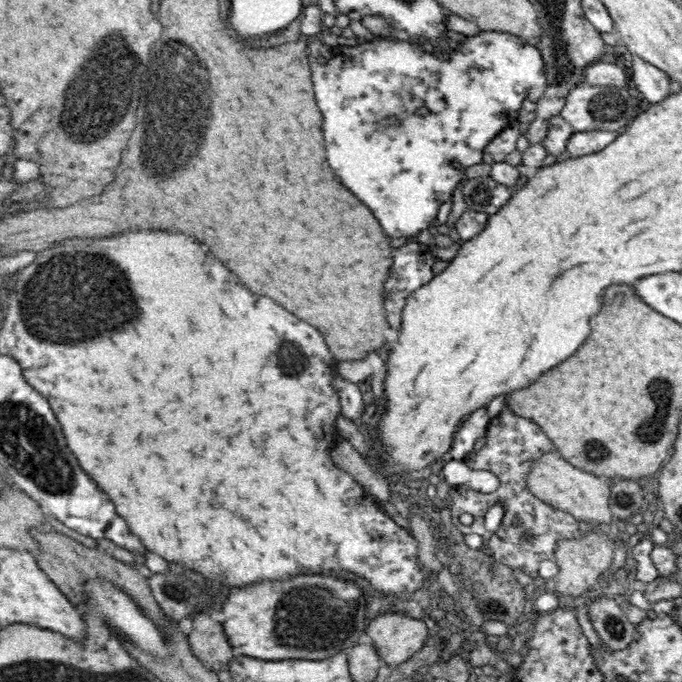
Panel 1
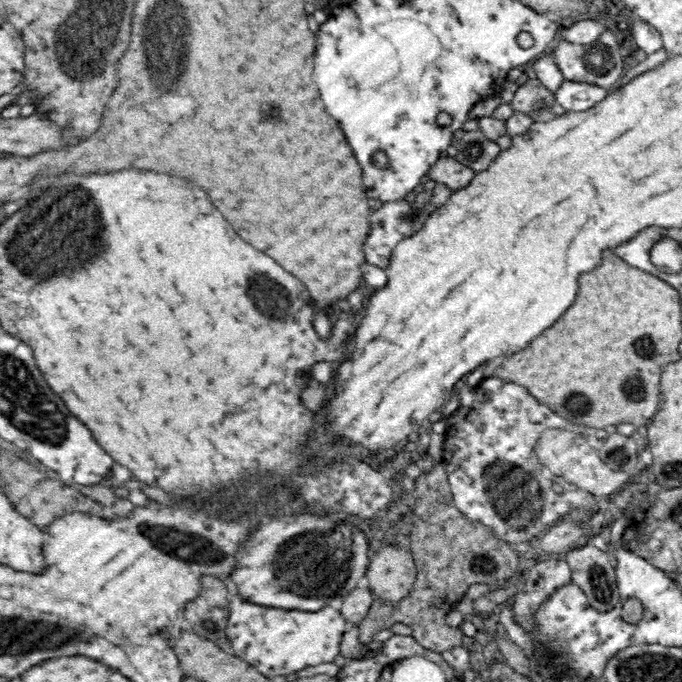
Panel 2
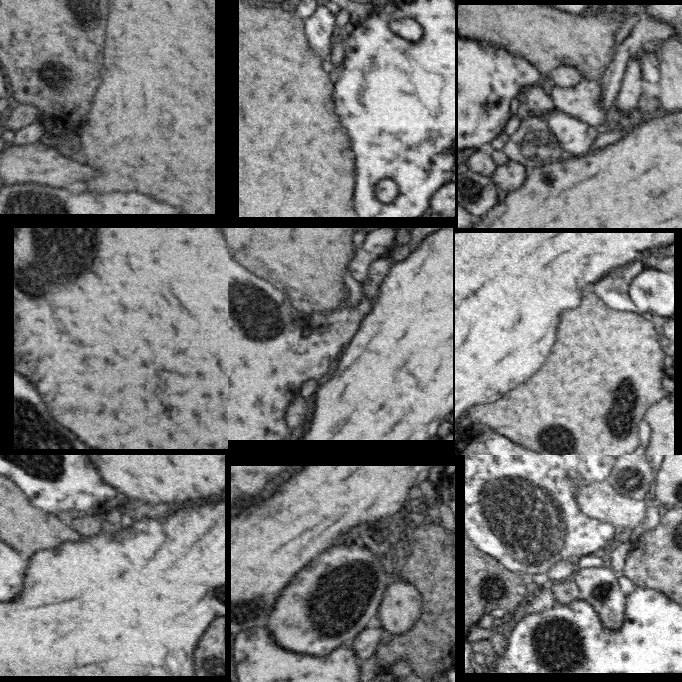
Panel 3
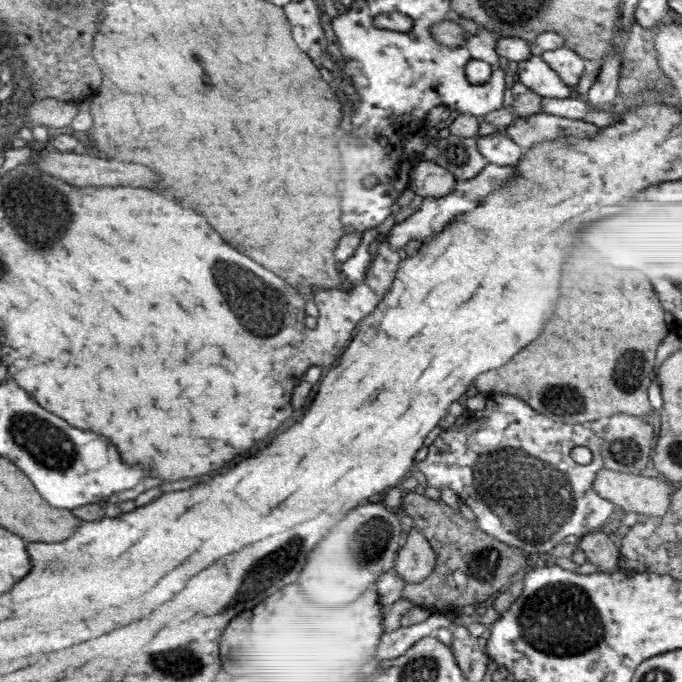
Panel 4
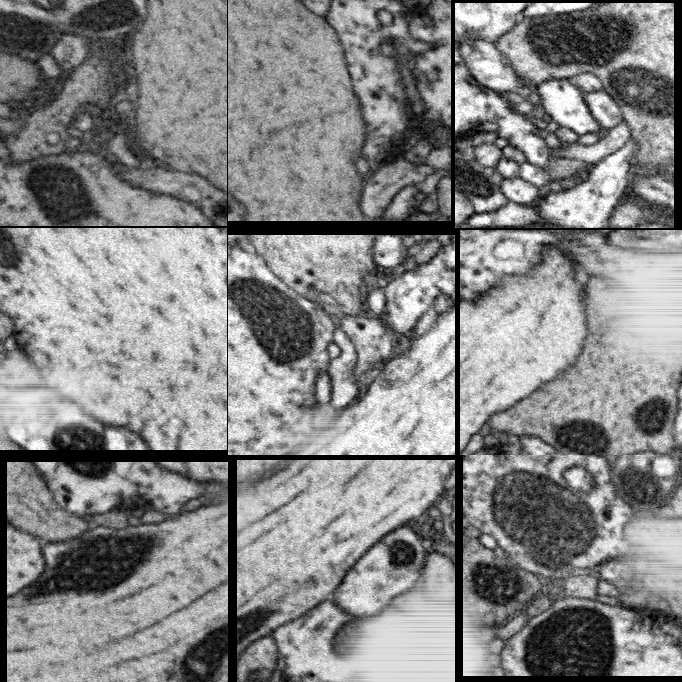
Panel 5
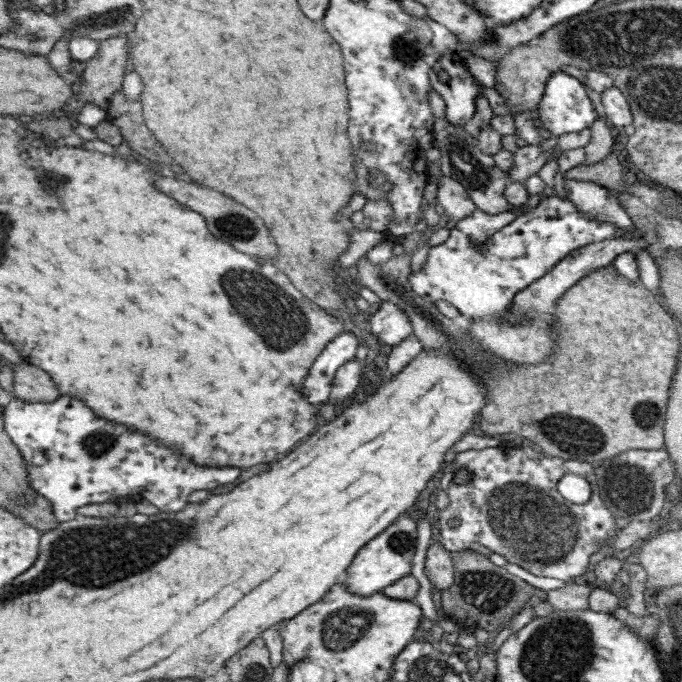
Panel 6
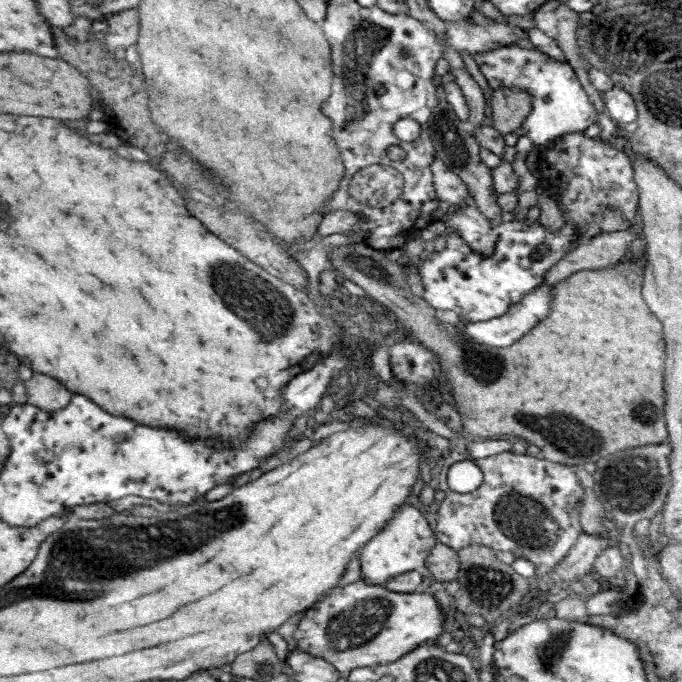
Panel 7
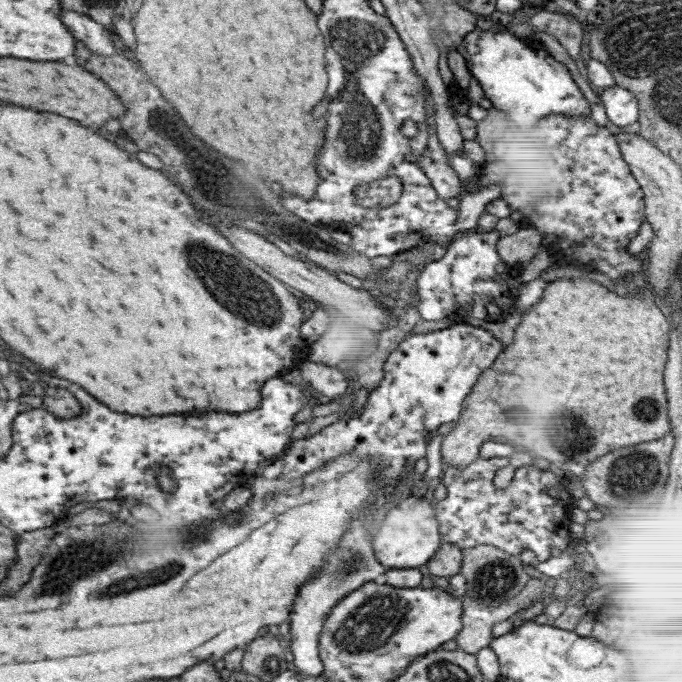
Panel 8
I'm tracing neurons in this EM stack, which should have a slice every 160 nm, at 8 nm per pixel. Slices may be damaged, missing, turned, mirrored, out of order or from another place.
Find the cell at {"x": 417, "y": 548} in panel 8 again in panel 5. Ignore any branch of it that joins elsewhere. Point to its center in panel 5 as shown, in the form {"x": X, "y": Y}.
{"x": 395, "y": 566}

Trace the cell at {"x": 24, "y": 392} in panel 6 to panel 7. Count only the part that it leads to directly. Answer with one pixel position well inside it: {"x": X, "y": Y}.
{"x": 44, "y": 392}

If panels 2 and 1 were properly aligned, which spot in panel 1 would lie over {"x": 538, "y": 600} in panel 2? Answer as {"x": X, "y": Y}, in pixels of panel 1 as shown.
{"x": 553, "y": 645}

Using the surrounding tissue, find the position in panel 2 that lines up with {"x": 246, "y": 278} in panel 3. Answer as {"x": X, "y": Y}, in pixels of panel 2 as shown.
{"x": 253, "y": 255}

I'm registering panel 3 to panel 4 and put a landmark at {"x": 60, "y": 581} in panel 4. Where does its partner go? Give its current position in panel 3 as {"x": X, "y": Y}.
{"x": 46, "y": 588}

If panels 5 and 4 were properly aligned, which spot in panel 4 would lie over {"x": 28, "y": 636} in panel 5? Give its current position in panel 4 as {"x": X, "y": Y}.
{"x": 16, "y": 631}

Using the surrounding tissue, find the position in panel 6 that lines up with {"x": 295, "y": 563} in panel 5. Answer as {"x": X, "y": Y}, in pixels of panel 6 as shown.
{"x": 286, "y": 558}

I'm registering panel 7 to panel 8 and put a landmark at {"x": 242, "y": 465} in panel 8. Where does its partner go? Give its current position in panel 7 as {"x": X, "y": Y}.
{"x": 242, "y": 465}

